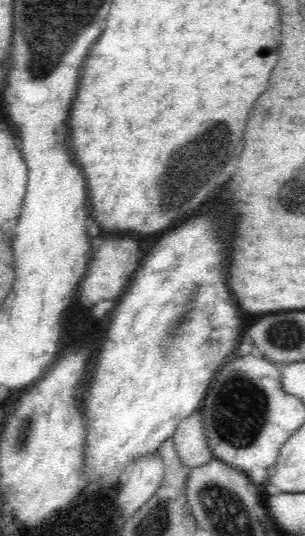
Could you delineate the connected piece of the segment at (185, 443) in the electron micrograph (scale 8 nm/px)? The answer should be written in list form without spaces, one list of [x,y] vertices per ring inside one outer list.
[[[201,410],[191,414],[189,418],[185,418],[177,426],[177,430],[175,430],[175,434],[171,438],[173,438],[175,454],[179,456],[179,462],[187,470],[193,470],[195,466],[203,466],[203,464],[207,464],[207,462],[211,462],[215,458],[213,450],[209,448],[205,430],[203,430]]]

